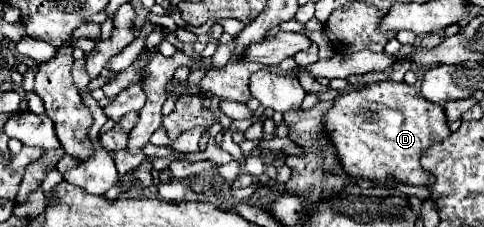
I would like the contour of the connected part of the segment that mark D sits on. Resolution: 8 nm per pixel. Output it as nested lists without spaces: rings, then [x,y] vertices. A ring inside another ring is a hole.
[[[382,81],[362,91],[340,95],[328,111],[328,131],[336,141],[344,169],[352,177],[384,185],[388,181],[404,185],[434,185],[434,175],[420,167],[420,155],[434,143],[450,135],[444,109],[426,101],[412,85]]]

